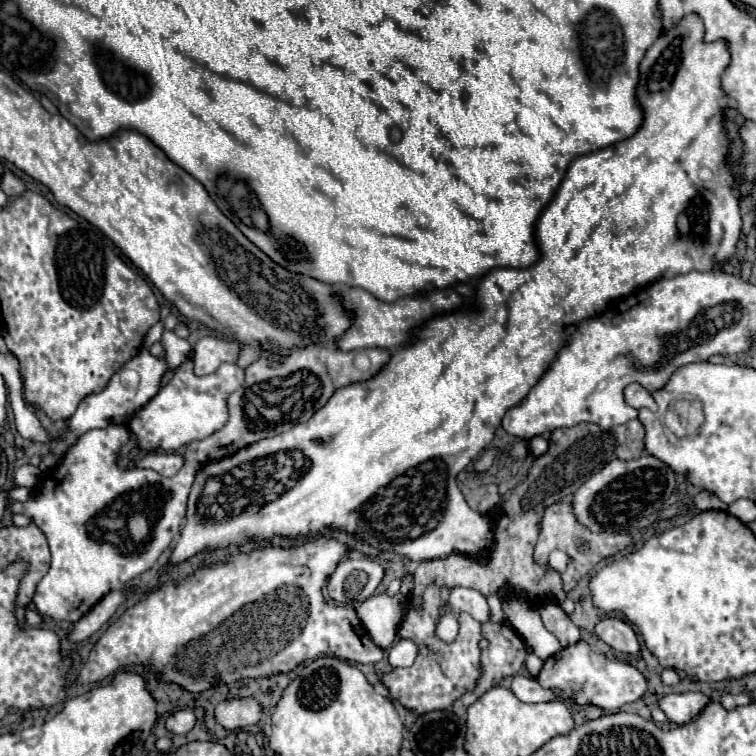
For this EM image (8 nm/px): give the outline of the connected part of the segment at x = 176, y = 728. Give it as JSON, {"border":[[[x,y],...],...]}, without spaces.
{"border":[[[180,709],[166,717],[166,729],[170,733],[178,733],[178,735],[188,733],[194,727],[194,723],[196,723],[196,717],[194,717],[192,709]]]}

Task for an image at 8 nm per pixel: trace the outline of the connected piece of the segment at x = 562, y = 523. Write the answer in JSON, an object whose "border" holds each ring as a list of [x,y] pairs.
{"border":[[[554,503],[544,511],[544,517],[540,521],[540,537],[534,549],[534,561],[538,565],[546,565],[548,567],[548,555],[554,549],[564,551],[570,557],[570,563],[566,567],[566,571],[560,575],[562,577],[562,585],[564,591],[570,591],[576,587],[576,583],[604,557],[616,555],[618,551],[626,549],[632,545],[632,539],[626,533],[592,533],[590,529],[586,529],[584,525],[580,525],[572,513],[572,505],[570,503]]]}

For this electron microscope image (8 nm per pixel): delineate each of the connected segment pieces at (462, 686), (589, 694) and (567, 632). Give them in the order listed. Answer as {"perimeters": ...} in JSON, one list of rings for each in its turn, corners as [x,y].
{"perimeters":[[[[430,585],[424,591],[424,609],[416,611],[412,605],[400,625],[402,639],[410,639],[418,645],[420,653],[412,667],[394,669],[382,677],[393,700],[398,700],[406,709],[416,715],[424,715],[436,709],[450,709],[452,703],[462,697],[468,689],[474,689],[480,677],[480,647],[478,643],[484,639],[480,631],[480,623],[472,619],[468,613],[460,613],[460,633],[454,643],[444,643],[434,635],[436,623],[442,613],[448,611],[448,605],[442,609],[440,587]]],[[[586,641],[576,643],[574,647],[564,649],[560,655],[554,655],[544,661],[542,671],[536,675],[536,681],[544,689],[558,689],[564,701],[574,701],[576,705],[596,705],[606,711],[616,711],[626,703],[638,701],[646,693],[646,679],[638,669],[624,661],[610,661],[604,655],[594,653]]],[[[546,601],[540,605],[540,617],[544,627],[556,635],[556,639],[560,641],[562,647],[574,645],[576,641],[580,641],[580,629],[570,621],[570,617],[560,609],[558,603],[554,601]]]]}

